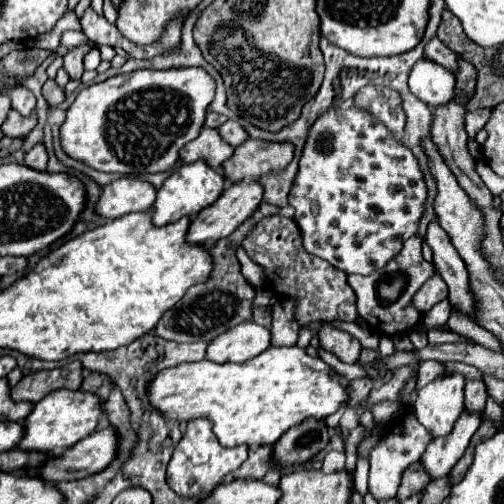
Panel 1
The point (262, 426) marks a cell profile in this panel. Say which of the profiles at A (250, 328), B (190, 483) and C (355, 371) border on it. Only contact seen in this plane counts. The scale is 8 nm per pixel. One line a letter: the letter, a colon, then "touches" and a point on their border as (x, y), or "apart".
A: touches (237, 362)
B: touches (215, 435)
C: touches (333, 370)

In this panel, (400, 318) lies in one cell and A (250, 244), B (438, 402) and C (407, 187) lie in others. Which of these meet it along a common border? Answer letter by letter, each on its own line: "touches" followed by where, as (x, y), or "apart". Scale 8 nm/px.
A: touches (355, 294)
B: apart
C: touches (386, 265)

